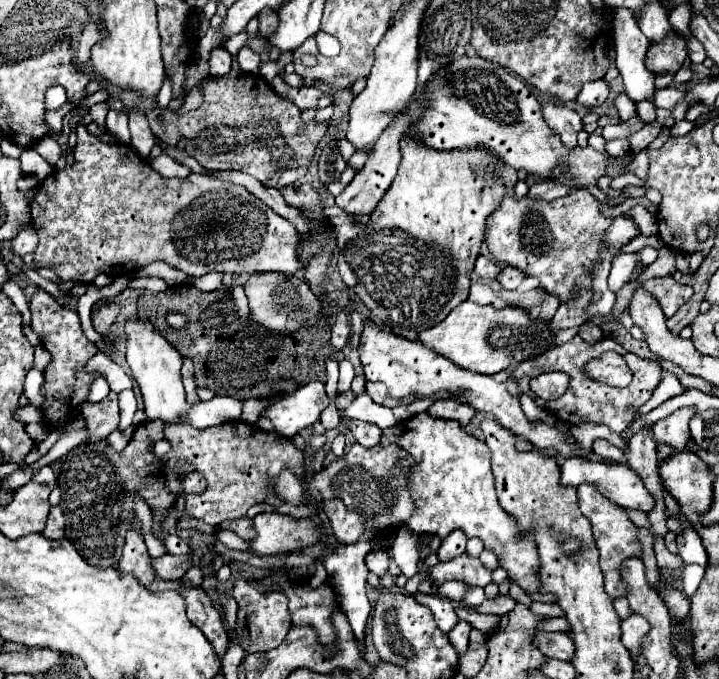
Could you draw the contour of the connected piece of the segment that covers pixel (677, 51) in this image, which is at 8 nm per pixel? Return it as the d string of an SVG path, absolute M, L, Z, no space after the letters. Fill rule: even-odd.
M671 32L665 40L651 44L647 50L647 68L653 74L675 74L687 58L687 38Z

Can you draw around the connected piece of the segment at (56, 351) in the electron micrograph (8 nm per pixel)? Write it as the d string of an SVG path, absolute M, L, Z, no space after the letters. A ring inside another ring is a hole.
M37 288L35 294L31 296L29 302L31 308L31 328L35 330L35 334L39 336L43 348L51 354L51 362L45 368L43 376L43 418L47 422L47 426L53 430L61 430L65 424L69 424L71 420L81 416L81 404L87 400L89 394L89 386L95 378L103 376L99 372L87 372L85 364L89 358L93 358L97 354L97 346L93 342L87 340L87 336L81 330L81 322L79 322L79 314L75 310L67 310L63 306L57 304L57 300L53 296L49 296L45 290Z

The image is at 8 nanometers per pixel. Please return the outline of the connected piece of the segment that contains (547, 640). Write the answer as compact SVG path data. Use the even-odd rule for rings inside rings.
M539 632L537 634L537 646L541 652L549 658L559 658L559 660L571 660L575 654L573 644L563 644L563 642L573 642L567 634L561 632Z

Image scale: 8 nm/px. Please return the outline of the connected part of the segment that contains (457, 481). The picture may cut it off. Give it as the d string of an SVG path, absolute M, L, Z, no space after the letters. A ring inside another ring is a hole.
M423 412L383 430L381 444L397 444L415 458L415 468L409 474L409 490L415 504L415 514L407 520L409 530L419 536L439 536L441 540L453 530L463 530L467 538L481 538L515 584L529 594L539 592L537 546L531 540L531 532L521 532L519 524L499 506L491 474L491 450L483 440L467 434L455 420L439 420Z

